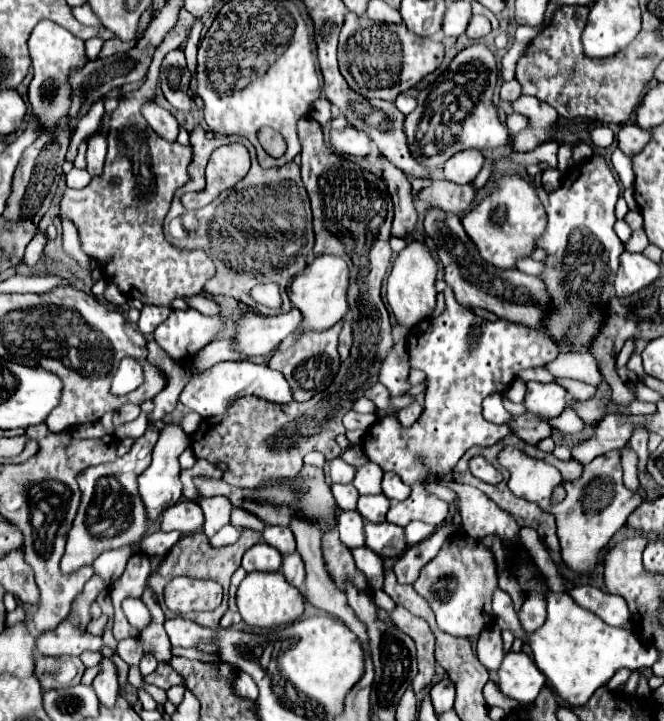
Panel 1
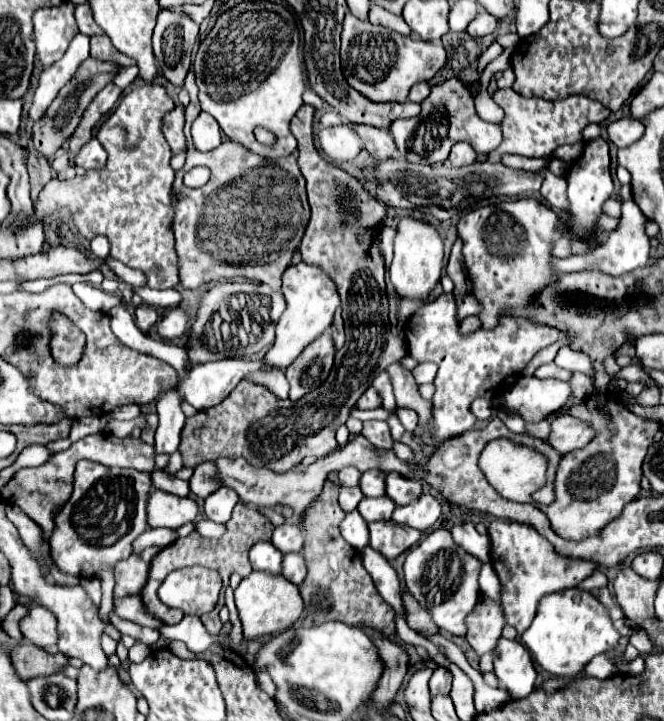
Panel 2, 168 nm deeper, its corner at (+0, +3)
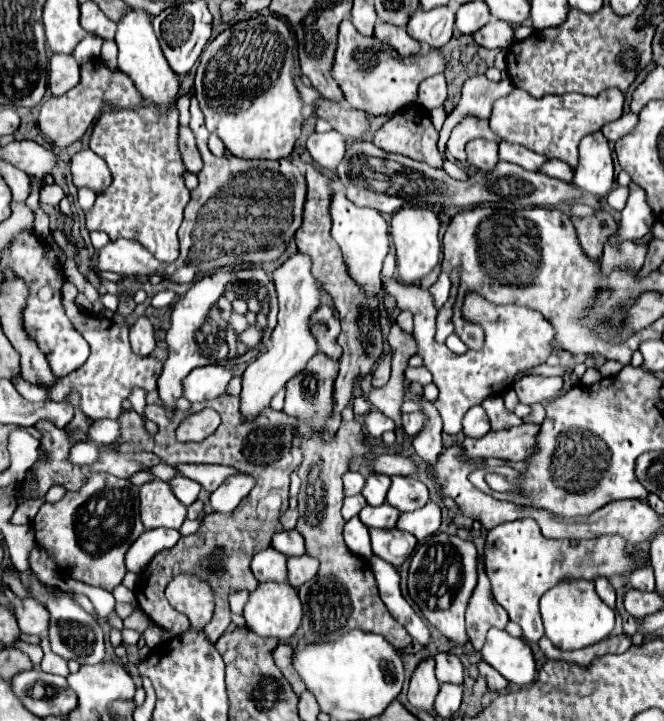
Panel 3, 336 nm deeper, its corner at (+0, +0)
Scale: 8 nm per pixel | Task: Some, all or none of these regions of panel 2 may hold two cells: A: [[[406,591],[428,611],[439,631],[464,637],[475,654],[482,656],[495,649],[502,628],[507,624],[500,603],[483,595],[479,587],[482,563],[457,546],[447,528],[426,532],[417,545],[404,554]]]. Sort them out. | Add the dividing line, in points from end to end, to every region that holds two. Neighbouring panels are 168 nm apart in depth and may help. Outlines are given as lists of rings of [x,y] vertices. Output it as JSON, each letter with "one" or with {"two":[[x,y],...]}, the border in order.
{"A":{"two":[[482,594],[466,616],[465,635]]}}

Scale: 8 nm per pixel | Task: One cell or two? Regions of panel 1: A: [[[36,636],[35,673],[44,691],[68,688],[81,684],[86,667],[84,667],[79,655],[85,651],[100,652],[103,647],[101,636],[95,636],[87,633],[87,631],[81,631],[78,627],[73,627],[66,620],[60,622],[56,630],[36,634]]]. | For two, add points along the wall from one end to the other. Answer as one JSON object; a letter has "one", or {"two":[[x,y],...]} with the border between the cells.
{"A":{"two":[[36,654],[57,656],[78,657]]}}

